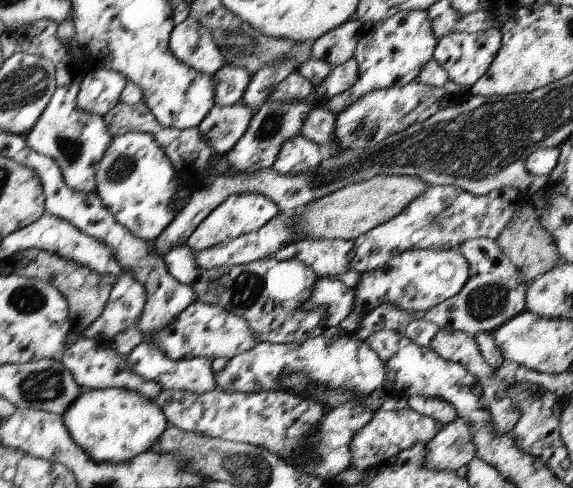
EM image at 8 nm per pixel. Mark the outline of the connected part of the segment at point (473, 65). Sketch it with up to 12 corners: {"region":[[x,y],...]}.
{"region":[[501,31],[453,32],[433,58],[449,79],[471,88],[487,73]]}

